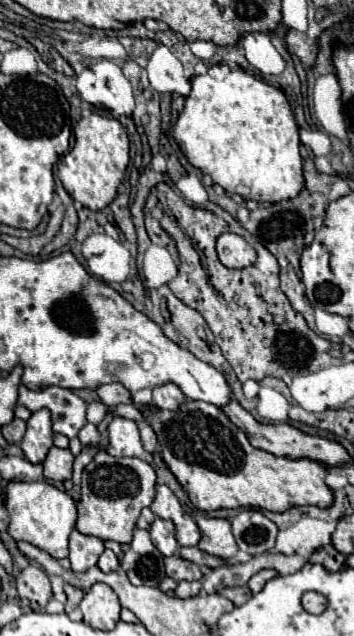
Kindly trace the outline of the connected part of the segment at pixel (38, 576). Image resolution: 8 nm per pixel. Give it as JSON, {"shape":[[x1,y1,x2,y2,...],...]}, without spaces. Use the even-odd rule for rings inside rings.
{"shape":[[28,565,20,571,20,575,16,577,16,589,22,603,32,607,34,611,44,611,46,603,52,597,48,575,36,565]]}

